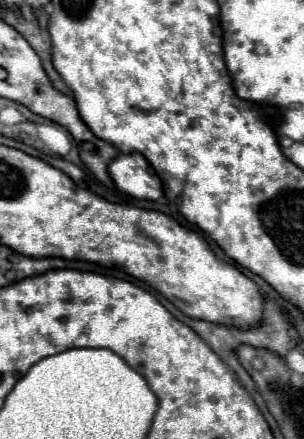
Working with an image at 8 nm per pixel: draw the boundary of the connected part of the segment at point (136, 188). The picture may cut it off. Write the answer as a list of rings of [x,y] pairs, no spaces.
[[[118,154],[110,164],[108,172],[120,192],[138,200],[158,200],[162,196],[162,182],[148,160],[138,154]]]

